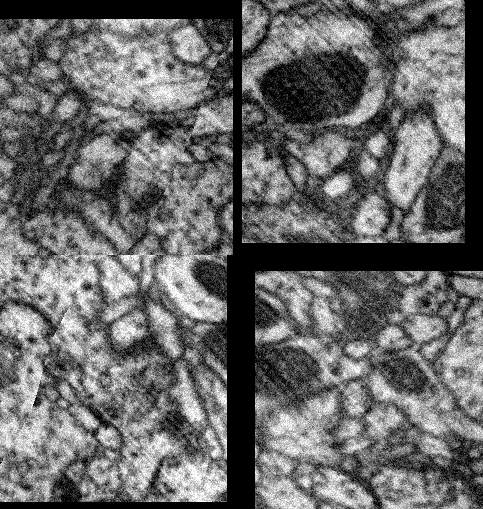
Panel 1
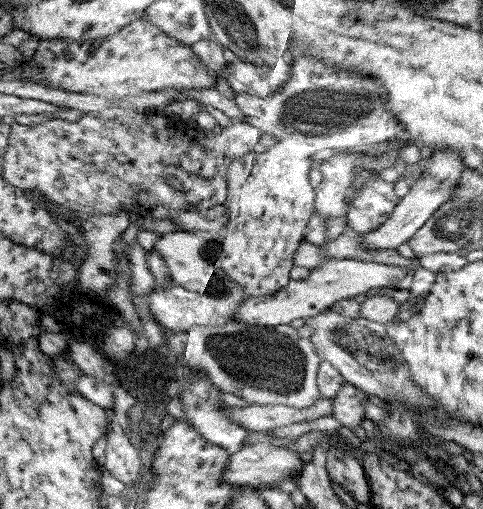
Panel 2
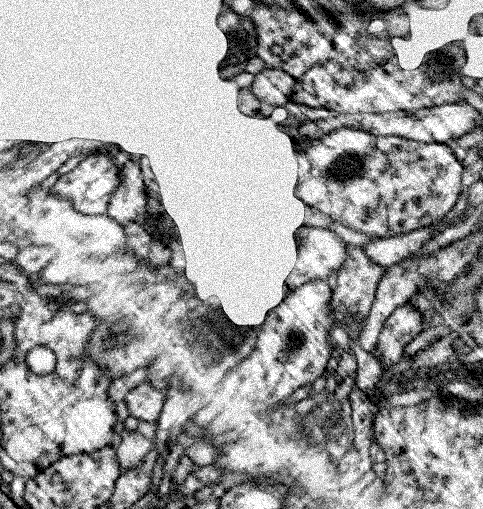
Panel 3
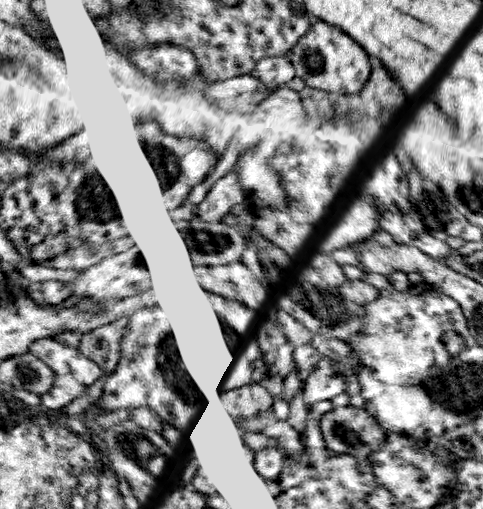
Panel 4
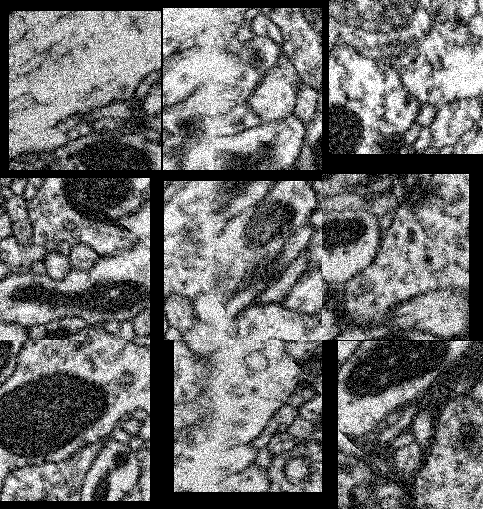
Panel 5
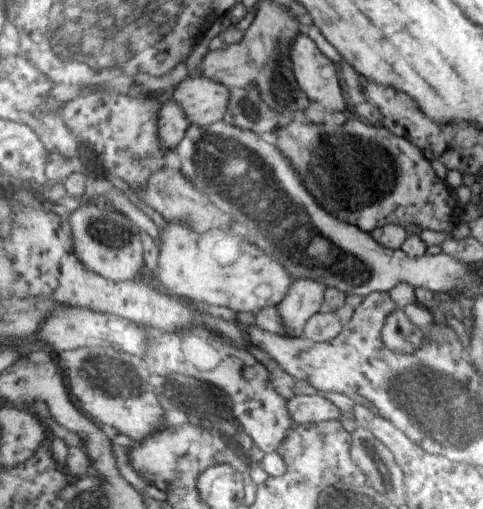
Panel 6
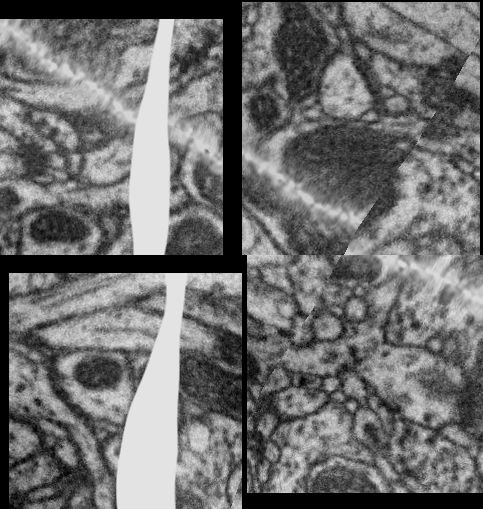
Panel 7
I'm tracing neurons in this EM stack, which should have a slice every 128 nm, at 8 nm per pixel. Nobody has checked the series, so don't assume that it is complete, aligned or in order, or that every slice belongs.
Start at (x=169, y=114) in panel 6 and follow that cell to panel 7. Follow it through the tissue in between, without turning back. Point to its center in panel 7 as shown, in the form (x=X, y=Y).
(x=119, y=156)

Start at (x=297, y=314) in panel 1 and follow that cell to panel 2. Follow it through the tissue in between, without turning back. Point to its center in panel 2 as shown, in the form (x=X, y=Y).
(x=262, y=221)

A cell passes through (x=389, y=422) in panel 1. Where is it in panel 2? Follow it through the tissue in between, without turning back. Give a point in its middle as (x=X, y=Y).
(x=349, y=408)

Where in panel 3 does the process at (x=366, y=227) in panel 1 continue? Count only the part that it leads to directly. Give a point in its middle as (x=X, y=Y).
(x=91, y=184)

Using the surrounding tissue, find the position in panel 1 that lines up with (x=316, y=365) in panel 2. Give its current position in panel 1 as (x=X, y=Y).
(x=332, y=390)

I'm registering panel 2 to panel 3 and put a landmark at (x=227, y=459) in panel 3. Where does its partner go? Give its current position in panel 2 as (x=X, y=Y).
(x=256, y=463)

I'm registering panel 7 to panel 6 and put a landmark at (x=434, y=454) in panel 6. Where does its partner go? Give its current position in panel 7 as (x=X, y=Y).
(x=431, y=435)

